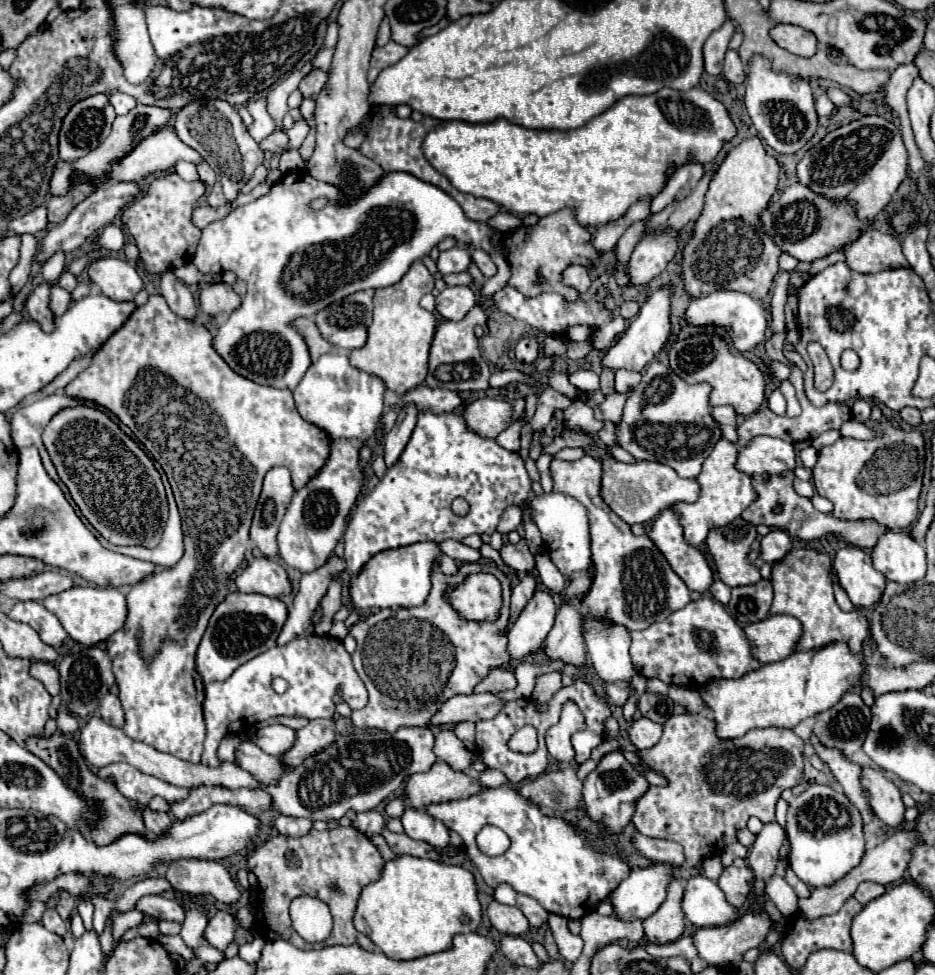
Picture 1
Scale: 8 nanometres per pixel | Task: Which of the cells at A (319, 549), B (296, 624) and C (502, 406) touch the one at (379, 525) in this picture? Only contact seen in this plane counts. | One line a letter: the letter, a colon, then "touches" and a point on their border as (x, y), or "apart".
A: touches (347, 520)
B: touches (346, 565)
C: touches (471, 430)

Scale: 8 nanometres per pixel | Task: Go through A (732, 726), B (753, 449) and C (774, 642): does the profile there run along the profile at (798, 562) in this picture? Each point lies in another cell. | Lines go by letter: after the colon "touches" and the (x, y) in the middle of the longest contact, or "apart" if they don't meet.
A: touches (830, 643)
B: apart
C: touches (793, 617)

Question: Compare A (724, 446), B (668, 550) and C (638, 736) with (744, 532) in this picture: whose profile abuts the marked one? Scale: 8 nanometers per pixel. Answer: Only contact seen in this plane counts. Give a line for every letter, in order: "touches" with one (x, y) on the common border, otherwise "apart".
A: touches (719, 527)
B: touches (710, 561)
C: apart

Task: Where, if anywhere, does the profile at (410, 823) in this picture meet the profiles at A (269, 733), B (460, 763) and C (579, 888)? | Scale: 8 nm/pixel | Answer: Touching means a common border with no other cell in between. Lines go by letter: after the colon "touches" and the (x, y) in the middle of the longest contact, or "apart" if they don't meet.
A: apart
B: apart
C: touches (436, 819)

